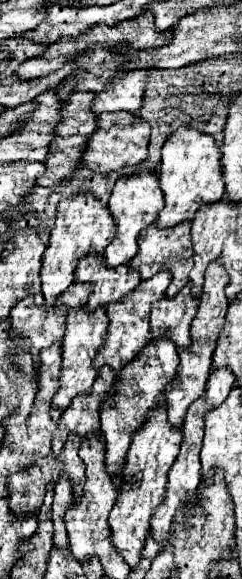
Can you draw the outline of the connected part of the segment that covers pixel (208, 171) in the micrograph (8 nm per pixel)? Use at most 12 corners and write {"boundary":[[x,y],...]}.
{"boundary":[[180,127],[162,147],[158,227],[224,197],[210,133]]}

